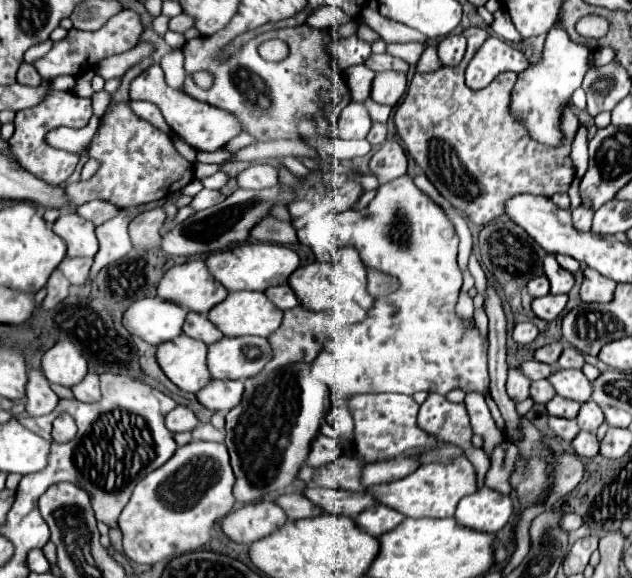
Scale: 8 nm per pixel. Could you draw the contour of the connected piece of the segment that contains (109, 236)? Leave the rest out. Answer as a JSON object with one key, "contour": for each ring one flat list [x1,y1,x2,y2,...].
{"contour":[[121,210,121,214,101,226,97,226,95,234,99,240,99,252,95,256,95,264,89,276,89,282,97,276,97,272,107,266,117,262,119,258,123,258,133,246,131,246,131,238,127,236,127,226,129,226,129,210]]}

